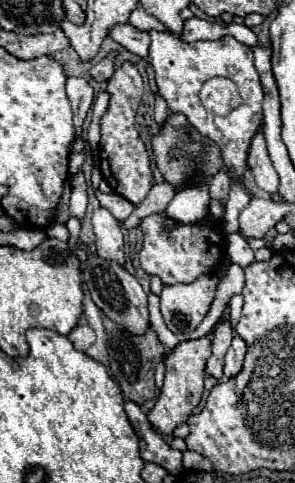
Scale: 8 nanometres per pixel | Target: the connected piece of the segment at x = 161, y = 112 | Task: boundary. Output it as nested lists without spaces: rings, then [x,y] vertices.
[[[157,95],[157,97],[155,97],[155,121],[157,121],[157,125],[159,125],[159,127],[163,127],[163,125],[165,125],[167,117],[169,117],[169,113],[167,113],[167,111],[169,111],[169,109],[167,109],[165,101]]]

